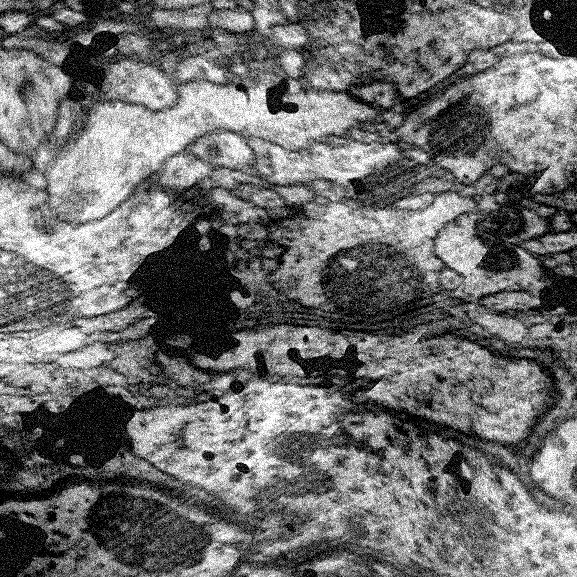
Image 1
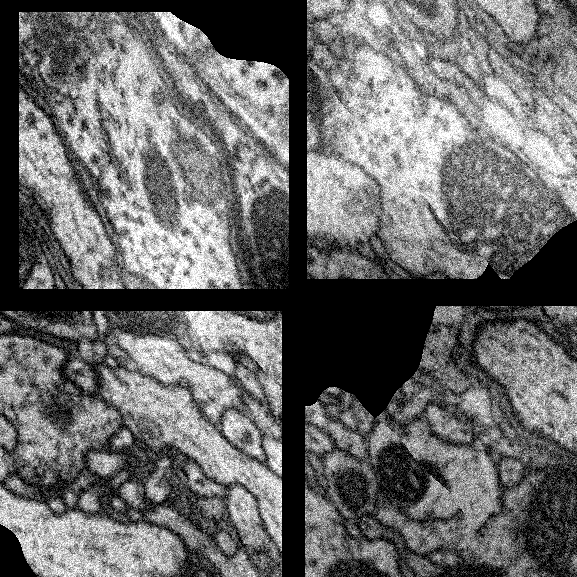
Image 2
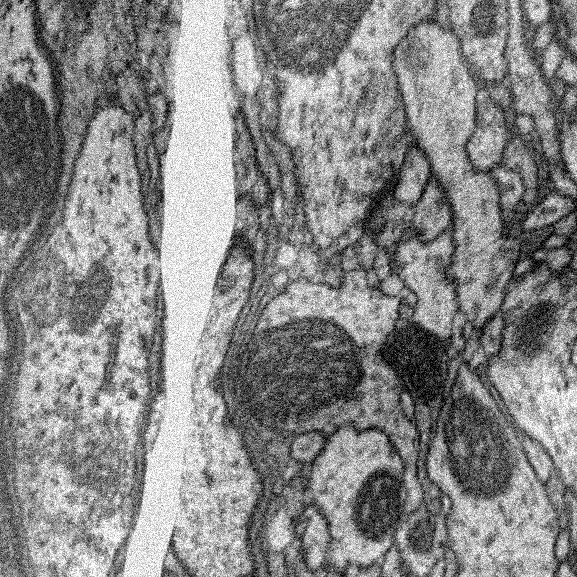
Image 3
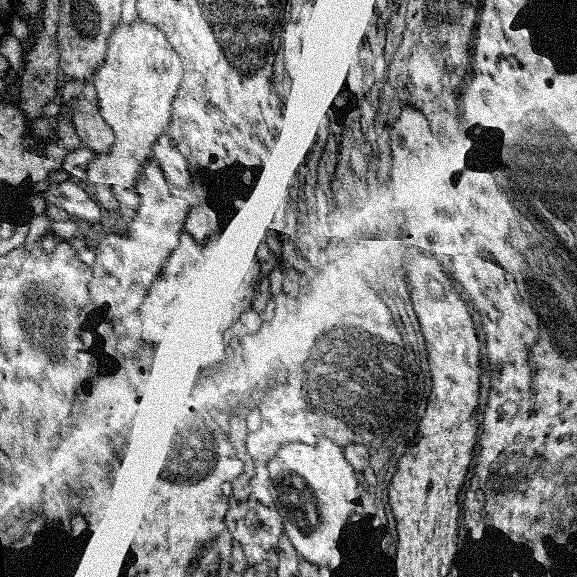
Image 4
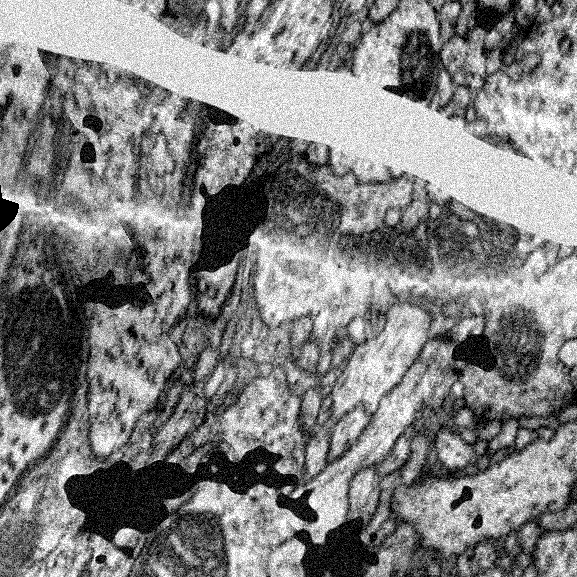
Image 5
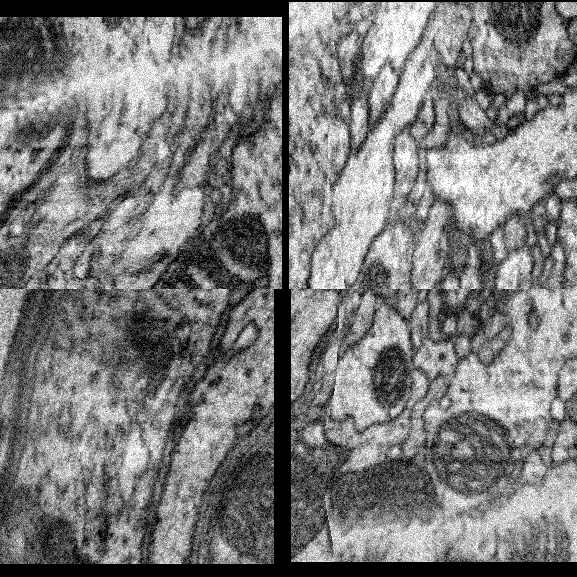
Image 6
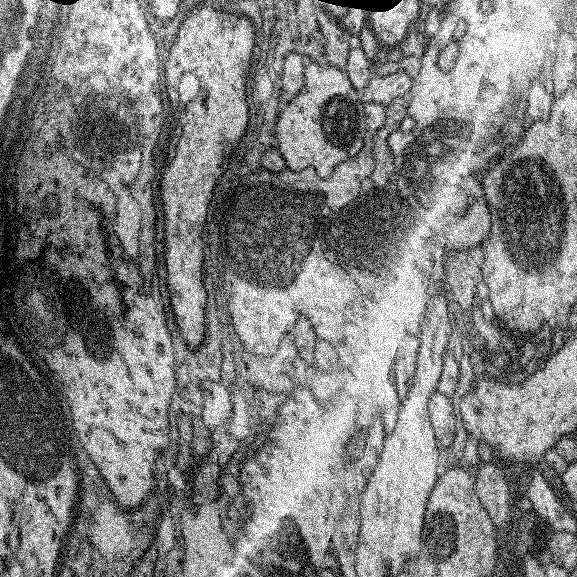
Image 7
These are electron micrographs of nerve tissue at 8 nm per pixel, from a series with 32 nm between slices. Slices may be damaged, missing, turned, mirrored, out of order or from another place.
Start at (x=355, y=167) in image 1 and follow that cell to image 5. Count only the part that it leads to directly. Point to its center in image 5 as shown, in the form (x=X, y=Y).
(x=375, y=368)

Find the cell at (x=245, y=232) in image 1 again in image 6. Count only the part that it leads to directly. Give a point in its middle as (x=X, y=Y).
(x=340, y=7)

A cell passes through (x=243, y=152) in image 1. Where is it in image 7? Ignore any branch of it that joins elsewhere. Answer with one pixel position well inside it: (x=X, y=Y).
(x=408, y=347)

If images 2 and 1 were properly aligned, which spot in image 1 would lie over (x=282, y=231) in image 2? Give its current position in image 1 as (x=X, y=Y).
(x=169, y=545)

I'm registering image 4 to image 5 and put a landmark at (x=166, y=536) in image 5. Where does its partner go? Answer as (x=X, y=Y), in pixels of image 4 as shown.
(x=271, y=33)

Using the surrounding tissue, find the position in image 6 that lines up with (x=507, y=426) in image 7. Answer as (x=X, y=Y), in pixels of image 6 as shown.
(x=465, y=189)

